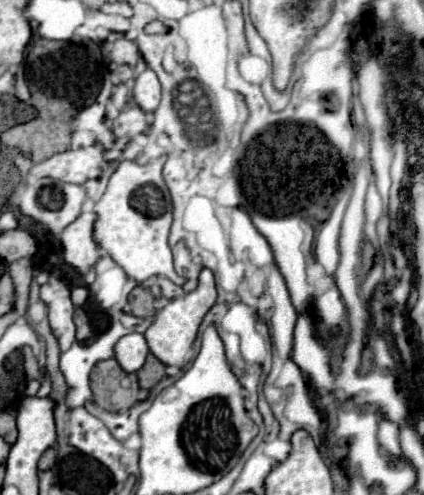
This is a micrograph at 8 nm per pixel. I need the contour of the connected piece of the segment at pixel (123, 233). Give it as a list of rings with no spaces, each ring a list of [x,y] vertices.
[[[166,155],[148,165],[138,165],[134,161],[120,163],[116,173],[110,177],[106,193],[94,205],[94,211],[98,213],[98,221],[94,225],[94,239],[102,247],[102,251],[110,255],[126,271],[126,275],[136,279],[138,283],[146,281],[152,275],[164,275],[172,283],[184,285],[186,279],[174,271],[172,251],[168,247],[168,231],[172,225],[172,201],[168,187],[162,179],[164,163]]]

